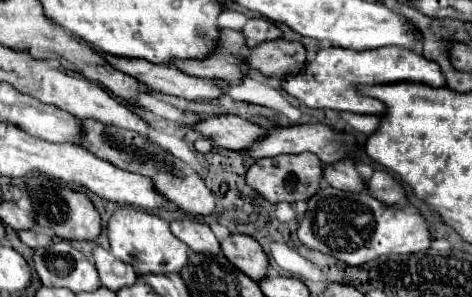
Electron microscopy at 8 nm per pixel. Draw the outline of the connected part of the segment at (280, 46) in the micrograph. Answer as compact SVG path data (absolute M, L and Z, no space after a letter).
M275 39L253 47L249 51L247 65L269 77L283 77L303 71L303 65L307 65L307 55L301 43Z

